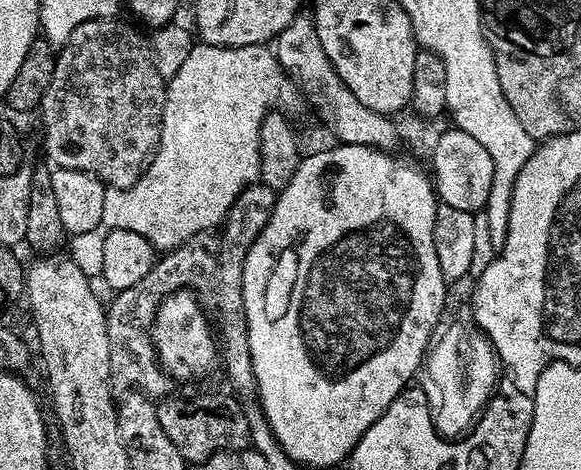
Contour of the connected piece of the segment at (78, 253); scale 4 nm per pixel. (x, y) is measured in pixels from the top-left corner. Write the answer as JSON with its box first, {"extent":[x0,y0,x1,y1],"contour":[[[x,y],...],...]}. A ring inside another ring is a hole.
{"extent":[68,24,287,279],"contour":[[[177,24],[164,25],[151,37],[155,67],[161,77],[168,79],[161,120],[161,142],[157,145],[156,153],[131,188],[106,188],[103,219],[99,219],[99,227],[95,227],[95,231],[74,233],[68,238],[68,256],[73,258],[79,271],[90,279],[100,278],[103,239],[111,231],[135,231],[135,235],[143,235],[143,239],[151,242],[157,251],[179,248],[196,233],[216,230],[224,222],[231,203],[235,203],[237,196],[261,176],[259,127],[287,86],[287,78],[277,61],[276,52],[265,45],[224,49],[218,45],[197,43],[193,49],[194,34],[190,30],[189,34]]]}

